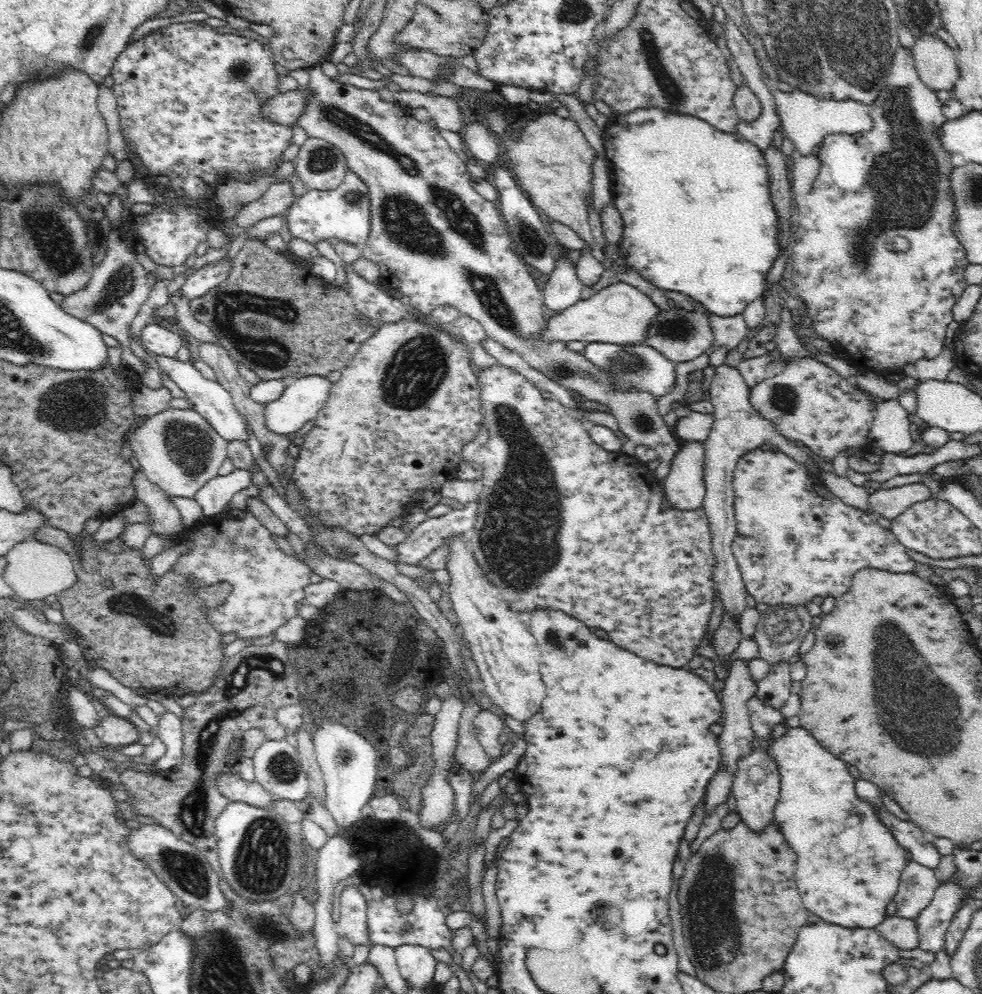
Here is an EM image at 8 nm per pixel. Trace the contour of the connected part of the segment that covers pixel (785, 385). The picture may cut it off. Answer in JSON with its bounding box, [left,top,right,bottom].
[751,355,877,465]

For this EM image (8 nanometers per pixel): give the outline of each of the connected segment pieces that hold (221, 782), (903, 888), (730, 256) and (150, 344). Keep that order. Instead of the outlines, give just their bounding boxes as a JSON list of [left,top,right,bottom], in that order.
[[217,771,274,808],[892,861,942,922],[600,107,780,317],[141,323,186,359]]

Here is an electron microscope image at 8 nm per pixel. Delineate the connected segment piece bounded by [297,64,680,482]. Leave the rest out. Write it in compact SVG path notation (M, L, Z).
M318 64L307 69L310 74L308 86L302 88L307 94L303 113L297 118L297 126L309 137L316 137L342 151L348 168L356 172L368 186L371 194L371 235L366 245L361 245L363 257L377 264L385 272L384 287L394 288L403 294L407 307L430 313L439 306L452 306L461 314L473 318L484 327L485 334L500 345L518 353L532 368L548 378L564 385L567 390L577 392L588 400L606 405L618 420L620 431L632 440L632 444L652 448L662 460L663 468L654 472L654 477L664 482L674 468L680 447L678 440L658 414L656 399L652 393L634 391L622 393L612 375L600 371L583 354L565 347L539 347L540 332L547 327L544 297L535 283L527 265L515 252L509 232L504 232L503 216L499 207L480 197L474 190L469 168L454 153L448 142L436 128L422 123L398 104L388 104L376 90L362 90L348 84L336 83L324 75Z

